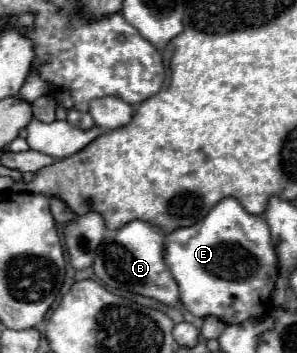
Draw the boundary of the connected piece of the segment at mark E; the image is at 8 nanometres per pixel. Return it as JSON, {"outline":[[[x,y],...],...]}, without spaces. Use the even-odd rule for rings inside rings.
{"outline":[[[235,197],[219,201],[205,219],[191,227],[179,227],[165,235],[163,261],[179,287],[179,299],[195,317],[217,317],[223,323],[243,323],[247,319],[263,317],[269,311],[269,295],[279,275],[279,259],[267,221],[261,215],[251,215]]]}

